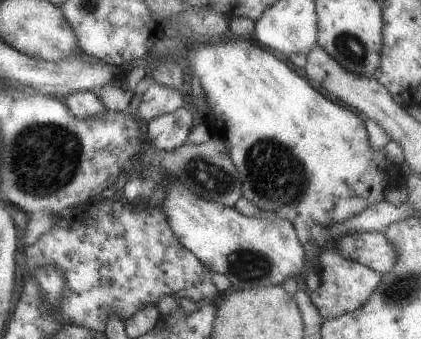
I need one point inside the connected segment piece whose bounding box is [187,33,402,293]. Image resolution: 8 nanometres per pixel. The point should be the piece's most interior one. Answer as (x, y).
(307, 159)

